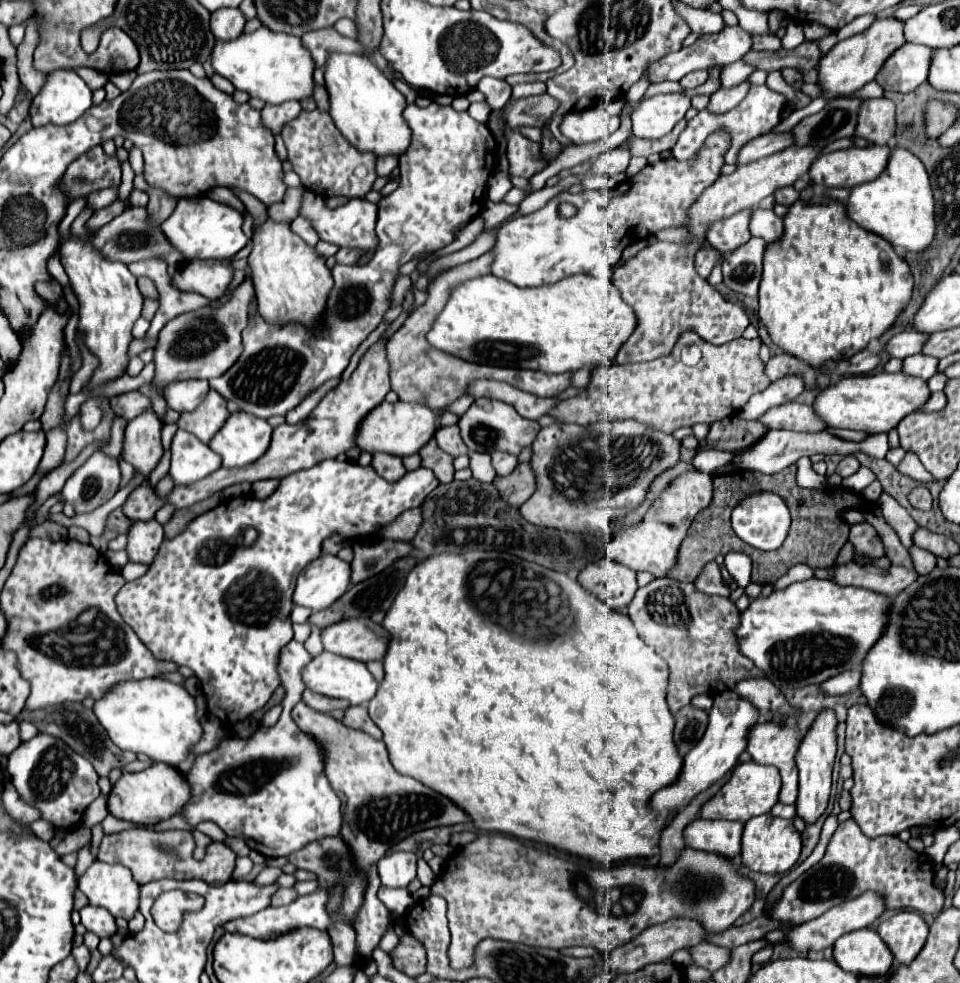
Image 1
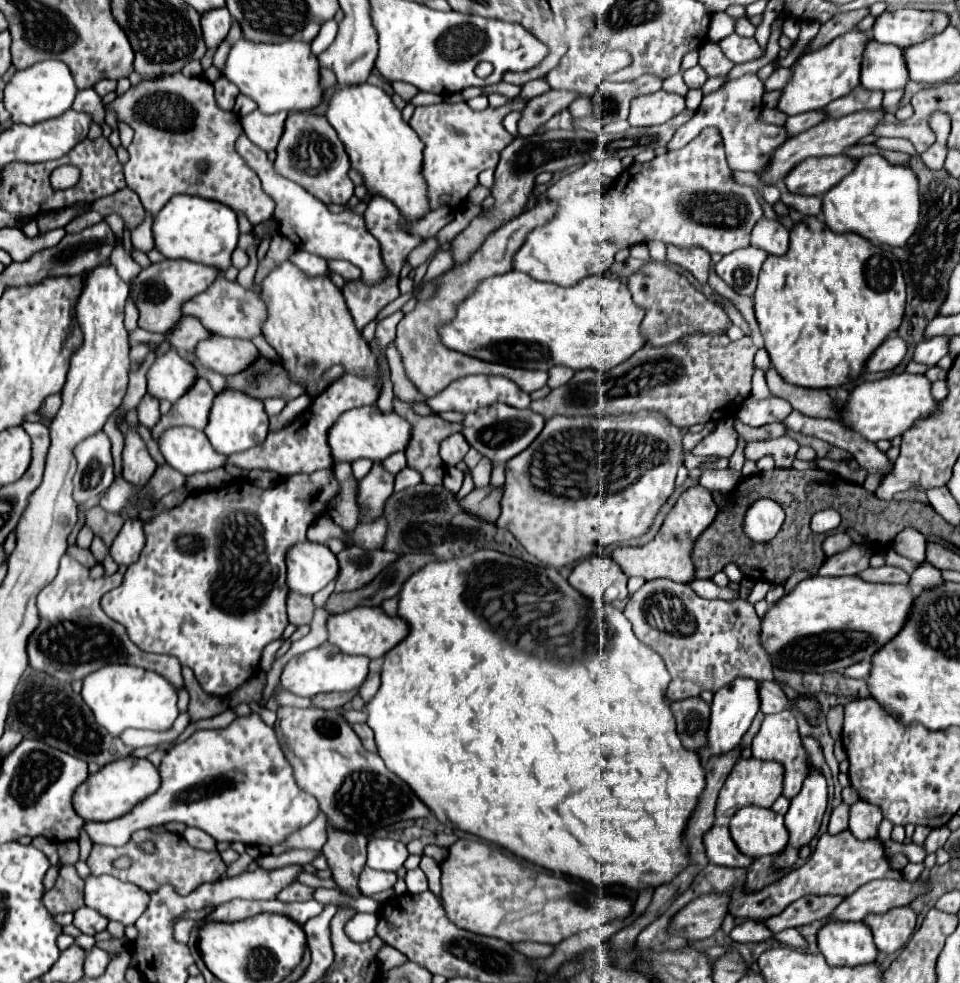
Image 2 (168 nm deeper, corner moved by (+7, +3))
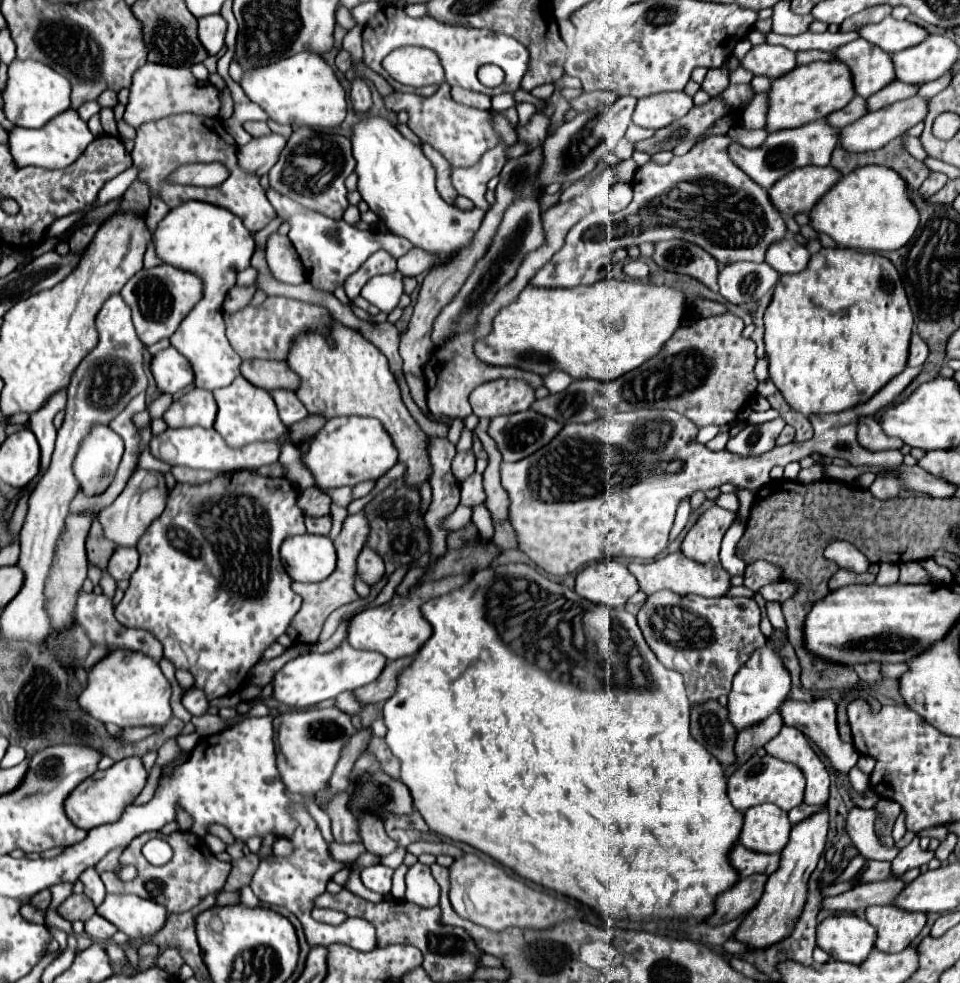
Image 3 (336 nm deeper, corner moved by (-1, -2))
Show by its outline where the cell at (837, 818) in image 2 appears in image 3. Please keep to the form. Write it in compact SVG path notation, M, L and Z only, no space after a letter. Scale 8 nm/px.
M856 809L854 811L856 823L852 823L852 811L848 815L848 835L854 841L860 855L866 859L878 859L878 861L892 861L898 855L898 849L886 847L878 841L874 833L874 823L878 819L878 813L872 813L872 809Z

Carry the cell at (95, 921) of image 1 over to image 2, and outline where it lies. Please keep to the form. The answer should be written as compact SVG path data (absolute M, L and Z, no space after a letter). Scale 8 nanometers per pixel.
M82 906L74 912L74 926L80 928L84 934L88 936L94 936L96 932L102 932L106 930L108 926L108 918L104 918L100 912L88 908L88 906Z

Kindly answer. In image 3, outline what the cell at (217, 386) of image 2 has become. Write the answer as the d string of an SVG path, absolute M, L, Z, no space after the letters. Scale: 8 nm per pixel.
M186 201L180 207L170 209L160 221L154 231L154 247L162 263L194 273L204 283L202 299L180 323L180 329L170 337L170 343L190 361L196 375L196 387L214 391L230 385L230 381L240 375L242 359L226 339L222 303L236 283L236 273L250 267L250 257L254 253L252 233L234 213L222 207L202 201Z

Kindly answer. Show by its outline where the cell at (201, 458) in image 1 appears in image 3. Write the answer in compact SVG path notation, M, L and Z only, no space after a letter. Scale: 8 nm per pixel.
M180 427L166 429L162 435L154 435L150 441L150 453L166 461L168 465L184 465L192 469L208 469L208 471L236 471L236 469L258 469L262 465L270 465L278 461L280 443L250 443L242 449L230 449L226 441L214 429L202 427Z

